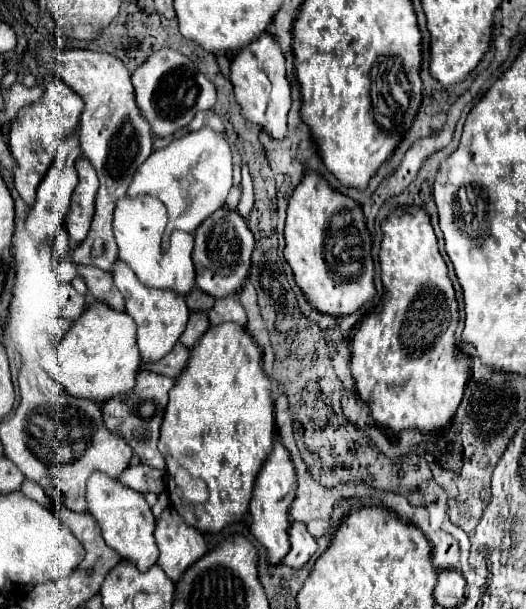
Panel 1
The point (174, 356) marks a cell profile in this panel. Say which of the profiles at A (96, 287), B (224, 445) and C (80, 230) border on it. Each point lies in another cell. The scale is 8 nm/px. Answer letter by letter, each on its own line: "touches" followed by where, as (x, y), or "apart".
A: apart
B: touches (185, 363)
C: apart

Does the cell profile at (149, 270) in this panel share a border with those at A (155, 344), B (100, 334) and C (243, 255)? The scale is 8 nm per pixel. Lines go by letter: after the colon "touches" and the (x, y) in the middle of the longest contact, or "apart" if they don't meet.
A: touches (146, 284)
B: apart
C: touches (193, 268)

